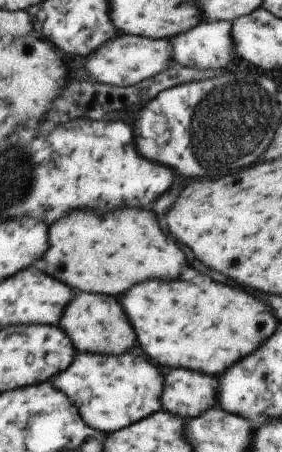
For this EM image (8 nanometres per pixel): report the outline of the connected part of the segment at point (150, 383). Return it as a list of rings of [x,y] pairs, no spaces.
[[[127,352],[123,356],[97,356],[97,354],[79,353],[66,371],[59,373],[57,377],[49,381],[63,391],[65,396],[79,408],[81,418],[90,427],[103,431],[105,434],[117,432],[128,427],[129,424],[135,424],[139,420],[143,420],[145,416],[151,416],[157,410],[161,410],[162,406],[159,400],[161,392],[163,392],[161,372],[149,360],[145,360],[141,354],[133,354],[133,352]]]

